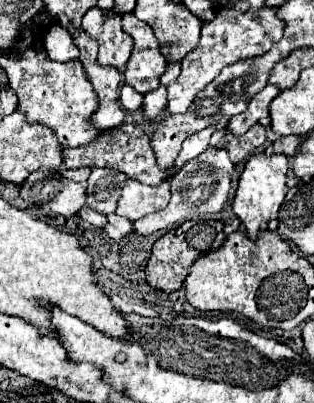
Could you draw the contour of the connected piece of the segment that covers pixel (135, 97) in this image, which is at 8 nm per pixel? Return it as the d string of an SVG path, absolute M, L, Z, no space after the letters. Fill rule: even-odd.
M128 85L122 87L120 99L122 99L122 107L124 107L126 111L138 111L138 109L142 107L142 101L144 101L144 97L142 97L140 93L136 93L136 91L134 91L132 87L128 87Z

